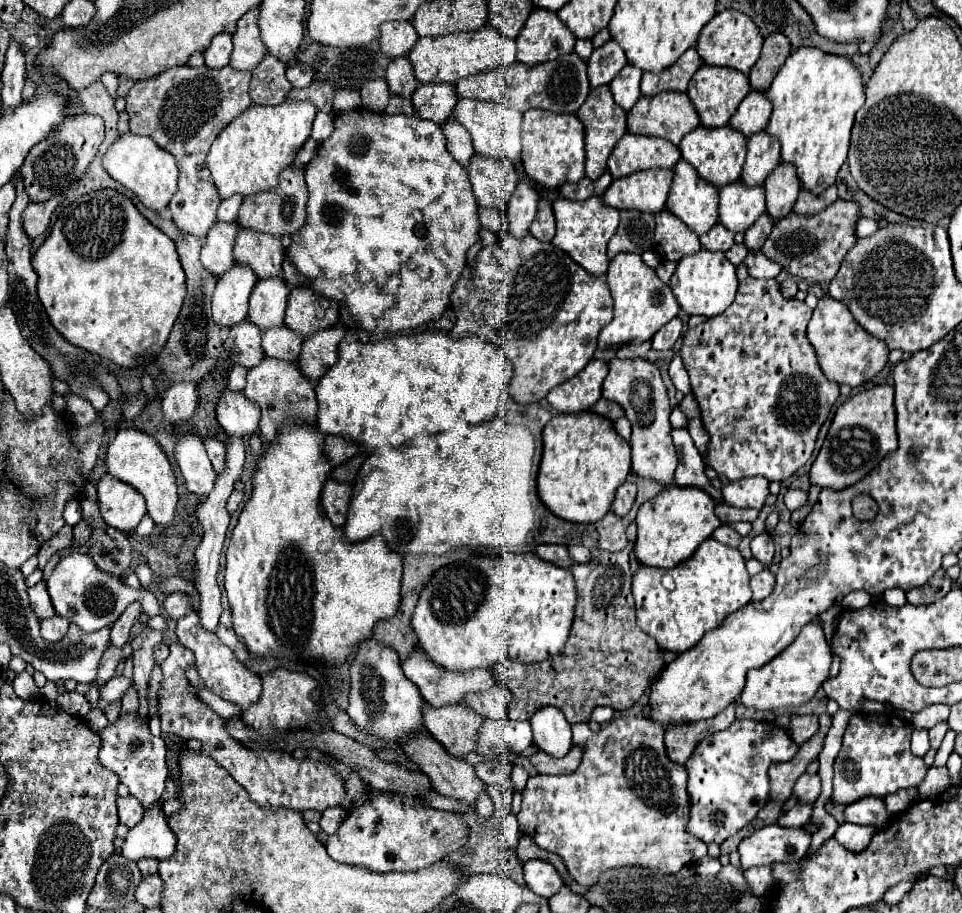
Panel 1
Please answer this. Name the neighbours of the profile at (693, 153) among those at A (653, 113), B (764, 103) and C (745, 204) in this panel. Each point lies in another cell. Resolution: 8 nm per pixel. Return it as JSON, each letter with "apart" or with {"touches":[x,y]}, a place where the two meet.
{"A":{"touches":[688,132]},"B":{"touches":[738,130]},"C":{"touches":[729,183]}}

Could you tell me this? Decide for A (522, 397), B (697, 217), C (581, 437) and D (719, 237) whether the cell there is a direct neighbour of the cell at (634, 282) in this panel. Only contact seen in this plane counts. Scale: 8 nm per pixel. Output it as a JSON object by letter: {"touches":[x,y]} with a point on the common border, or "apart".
{"A":{"touches":[613,308]},"B":"apart","C":"apart","D":"apart"}

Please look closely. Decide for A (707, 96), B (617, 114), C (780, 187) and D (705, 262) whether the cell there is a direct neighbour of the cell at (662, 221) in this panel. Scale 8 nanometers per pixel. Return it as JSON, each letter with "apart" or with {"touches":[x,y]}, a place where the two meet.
{"A":"apart","B":"apart","C":"apart","D":{"touches":[688,254]}}

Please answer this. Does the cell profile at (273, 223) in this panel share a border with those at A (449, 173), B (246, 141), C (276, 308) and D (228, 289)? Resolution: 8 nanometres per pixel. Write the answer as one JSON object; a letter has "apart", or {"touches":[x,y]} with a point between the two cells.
{"A":{"touches":[306,202]},"B":{"touches":[271,187]},"C":"apart","D":"apart"}

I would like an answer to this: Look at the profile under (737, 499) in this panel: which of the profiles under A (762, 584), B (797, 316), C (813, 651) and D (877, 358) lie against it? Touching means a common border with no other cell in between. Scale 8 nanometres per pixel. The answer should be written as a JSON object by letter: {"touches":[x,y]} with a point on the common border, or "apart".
{"A":"apart","B":{"touches":[747,477]},"C":"apart","D":"apart"}

